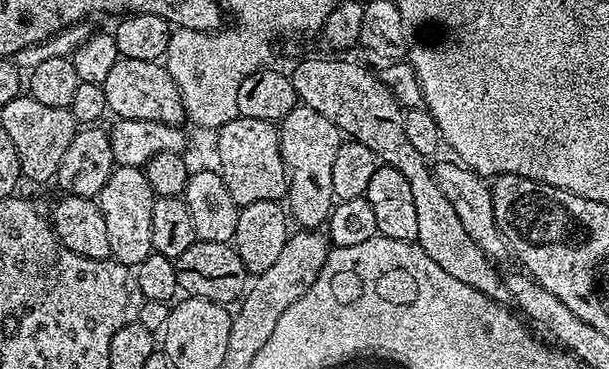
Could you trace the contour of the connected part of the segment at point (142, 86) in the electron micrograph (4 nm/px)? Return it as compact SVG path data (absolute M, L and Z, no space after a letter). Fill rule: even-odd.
M119 56L101 86L107 111L114 114L115 119L156 120L169 126L182 126L187 121L184 100L180 100L180 88L176 88L176 80L172 80L161 61L128 60Z

